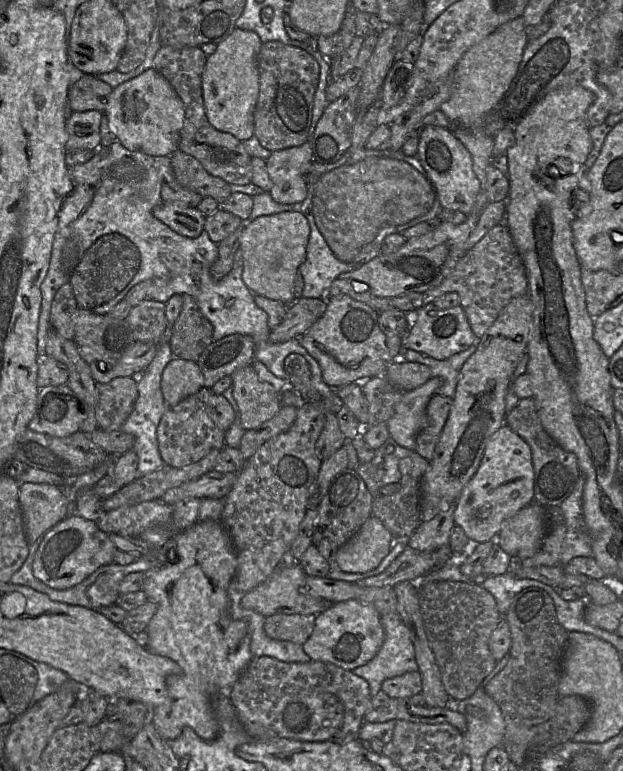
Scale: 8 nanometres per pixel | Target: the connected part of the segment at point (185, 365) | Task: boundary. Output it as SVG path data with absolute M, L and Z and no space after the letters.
M173 358L164 368L161 391L168 406L177 405L203 387L203 374L197 362Z

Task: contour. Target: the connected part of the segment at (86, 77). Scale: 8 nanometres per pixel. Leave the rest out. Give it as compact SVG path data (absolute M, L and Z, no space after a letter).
M84 74L75 84L70 94L73 112L97 110L104 113L114 88L95 75Z

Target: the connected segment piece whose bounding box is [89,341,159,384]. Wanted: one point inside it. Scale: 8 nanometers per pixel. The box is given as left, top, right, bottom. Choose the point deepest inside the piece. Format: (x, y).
(136, 358)

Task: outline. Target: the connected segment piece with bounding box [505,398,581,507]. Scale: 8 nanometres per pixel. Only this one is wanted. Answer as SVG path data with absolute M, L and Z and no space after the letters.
M533 398L520 399L506 415L505 424L516 432L530 447L534 469L534 503L544 507L558 506L571 493L581 475L577 457L562 448L543 428Z

